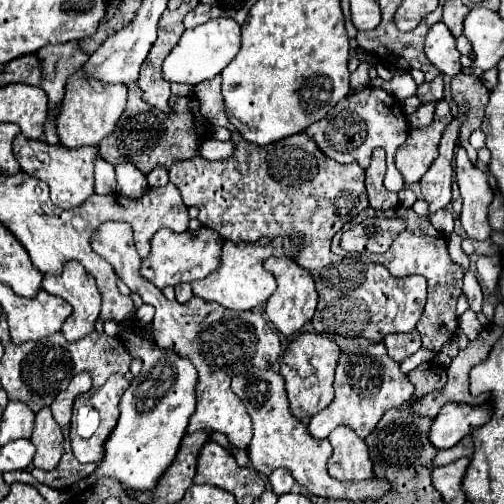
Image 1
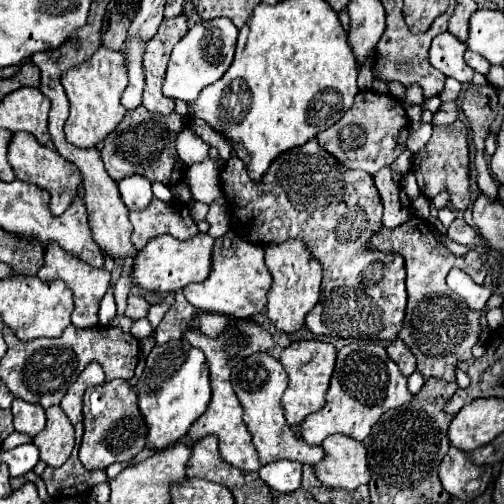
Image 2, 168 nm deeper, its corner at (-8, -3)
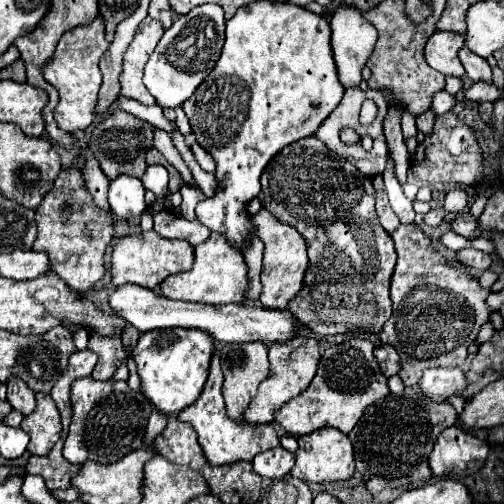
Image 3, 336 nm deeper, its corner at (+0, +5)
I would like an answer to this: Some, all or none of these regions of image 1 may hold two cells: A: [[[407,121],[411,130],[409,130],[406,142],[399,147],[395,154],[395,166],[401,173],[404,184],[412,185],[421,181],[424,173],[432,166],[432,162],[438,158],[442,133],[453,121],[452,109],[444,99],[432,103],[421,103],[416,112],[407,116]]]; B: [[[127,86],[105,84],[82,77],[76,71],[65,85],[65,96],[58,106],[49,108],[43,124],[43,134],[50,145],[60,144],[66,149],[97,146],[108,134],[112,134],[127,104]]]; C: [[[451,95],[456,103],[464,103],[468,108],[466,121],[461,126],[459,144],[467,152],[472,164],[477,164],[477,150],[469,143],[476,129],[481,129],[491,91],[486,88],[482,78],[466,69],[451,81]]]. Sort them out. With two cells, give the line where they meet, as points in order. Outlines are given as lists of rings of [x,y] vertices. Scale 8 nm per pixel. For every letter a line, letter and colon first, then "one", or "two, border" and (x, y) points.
A: two, border (436, 102), (431, 121), (425, 126), (411, 129)
B: two, border (62, 101), (56, 119), (59, 143)
C: one

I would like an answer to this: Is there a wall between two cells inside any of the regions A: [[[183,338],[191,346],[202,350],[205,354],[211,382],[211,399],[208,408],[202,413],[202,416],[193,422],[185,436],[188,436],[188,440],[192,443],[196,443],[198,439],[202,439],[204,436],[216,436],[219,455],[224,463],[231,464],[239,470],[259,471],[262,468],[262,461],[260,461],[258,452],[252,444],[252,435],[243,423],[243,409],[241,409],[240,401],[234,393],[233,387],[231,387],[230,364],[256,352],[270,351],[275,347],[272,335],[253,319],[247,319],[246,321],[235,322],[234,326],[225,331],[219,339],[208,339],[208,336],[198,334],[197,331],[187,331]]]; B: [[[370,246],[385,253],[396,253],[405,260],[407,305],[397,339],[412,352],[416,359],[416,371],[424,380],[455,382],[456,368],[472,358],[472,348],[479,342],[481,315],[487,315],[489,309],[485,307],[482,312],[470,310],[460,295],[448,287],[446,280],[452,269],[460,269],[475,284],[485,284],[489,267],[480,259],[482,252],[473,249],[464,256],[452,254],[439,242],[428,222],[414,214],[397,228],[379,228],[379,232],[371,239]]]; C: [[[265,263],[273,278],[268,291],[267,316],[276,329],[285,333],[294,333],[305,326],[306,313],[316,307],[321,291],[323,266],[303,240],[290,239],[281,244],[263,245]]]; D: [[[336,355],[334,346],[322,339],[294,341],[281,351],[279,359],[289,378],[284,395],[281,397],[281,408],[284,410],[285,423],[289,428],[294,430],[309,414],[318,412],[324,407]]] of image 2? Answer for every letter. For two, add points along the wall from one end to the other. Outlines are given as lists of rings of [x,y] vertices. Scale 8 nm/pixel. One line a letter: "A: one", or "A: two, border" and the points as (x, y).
A: one
B: one
C: one
D: one

